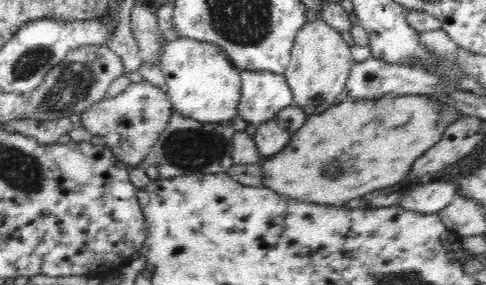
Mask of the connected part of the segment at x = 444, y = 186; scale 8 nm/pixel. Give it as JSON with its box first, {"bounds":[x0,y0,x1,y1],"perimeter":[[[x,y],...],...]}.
{"bounds":[399,180,458,214],"perimeter":[[[425,180],[415,189],[405,191],[399,206],[421,214],[437,214],[458,195],[452,182]]]}

